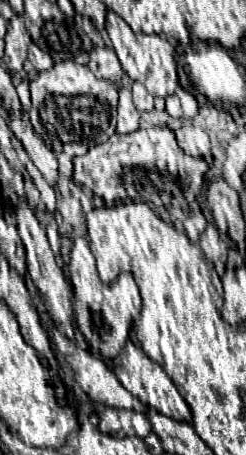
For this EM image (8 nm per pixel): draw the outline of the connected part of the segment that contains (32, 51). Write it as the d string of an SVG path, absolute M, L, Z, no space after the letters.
M31 43L31 47L29 47L29 61L33 63L33 67L35 67L37 71L45 71L45 69L51 69L51 67L55 65L53 55L45 53L45 51L39 49L35 43Z

